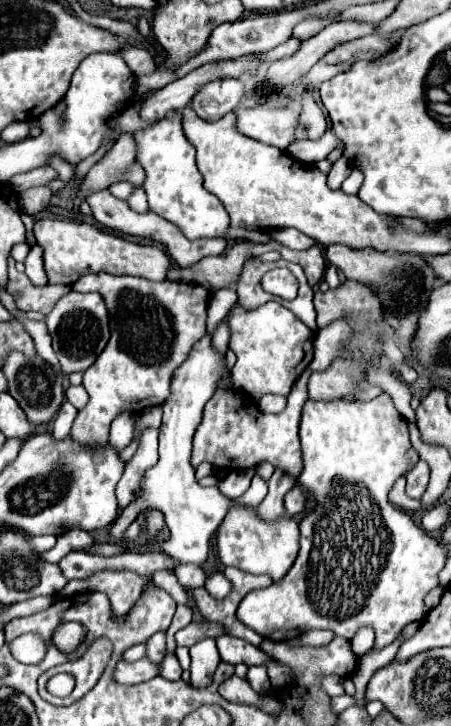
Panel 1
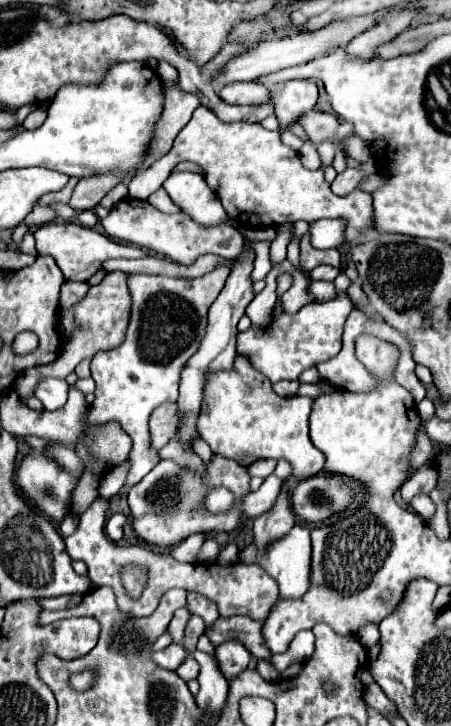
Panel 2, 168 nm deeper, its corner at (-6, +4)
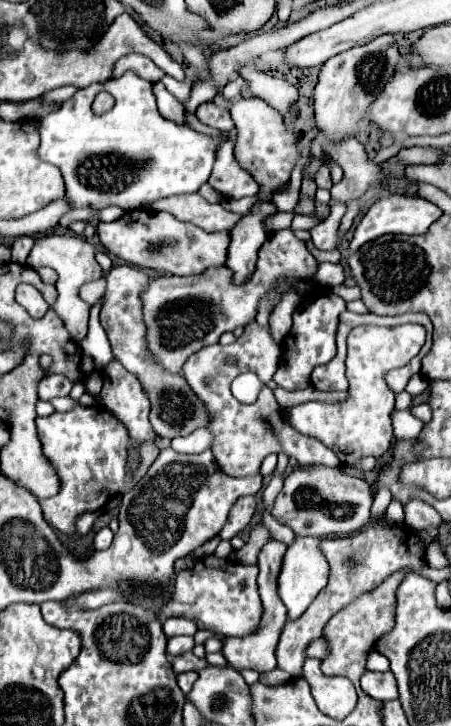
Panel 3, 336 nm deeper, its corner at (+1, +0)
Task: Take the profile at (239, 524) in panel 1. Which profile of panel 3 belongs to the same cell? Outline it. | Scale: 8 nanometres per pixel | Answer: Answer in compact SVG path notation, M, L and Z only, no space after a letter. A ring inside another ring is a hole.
M296 536L288 546L282 568L278 574L278 596L288 608L288 618L298 618L316 598L316 594L326 586L328 580L328 564L322 552L318 552L318 538L312 536Z

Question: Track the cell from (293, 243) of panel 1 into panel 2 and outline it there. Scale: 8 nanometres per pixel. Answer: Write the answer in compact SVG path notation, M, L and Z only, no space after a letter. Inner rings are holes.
M317 220L311 224L311 244L315 248L335 248L345 242L345 220Z

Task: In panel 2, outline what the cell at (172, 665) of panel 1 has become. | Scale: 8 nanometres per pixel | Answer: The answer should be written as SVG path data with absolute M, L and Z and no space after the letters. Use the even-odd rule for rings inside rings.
M189 656L189 660L185 660L185 662L177 668L177 674L179 674L185 682L195 680L195 678L199 676L199 664L197 664L197 660L195 660L193 656Z

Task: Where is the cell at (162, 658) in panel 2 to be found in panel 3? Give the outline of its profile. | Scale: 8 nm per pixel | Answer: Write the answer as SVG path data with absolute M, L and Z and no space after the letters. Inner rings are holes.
M184 652L184 654L178 654L170 660L172 664L172 670L174 672L188 672L188 670L198 670L198 668L204 668L208 662L202 658L196 658L192 652Z

